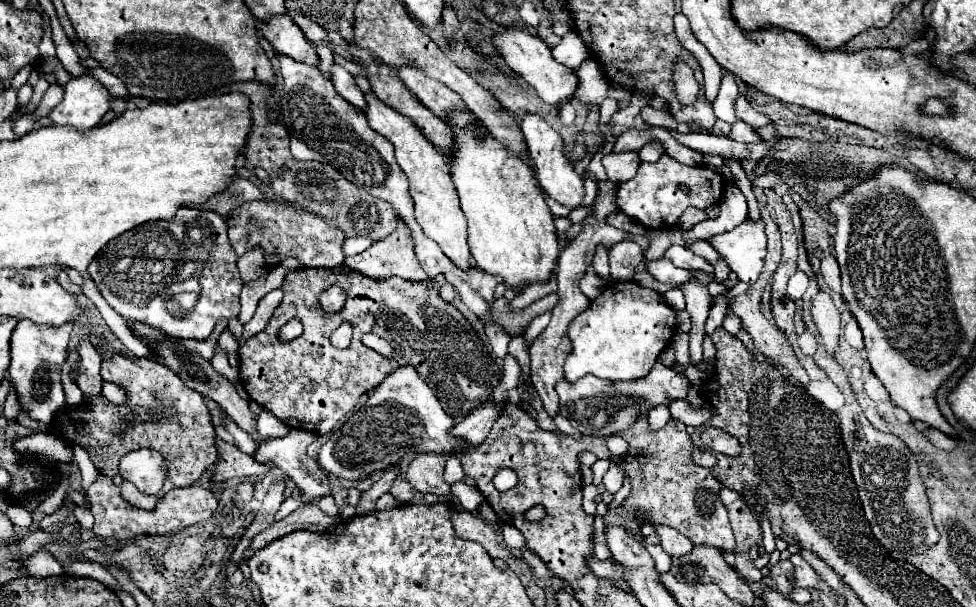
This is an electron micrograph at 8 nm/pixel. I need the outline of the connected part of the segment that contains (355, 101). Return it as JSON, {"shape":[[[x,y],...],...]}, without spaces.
{"shape":[[[334,64],[334,66],[330,68],[330,72],[328,72],[328,78],[332,80],[336,92],[338,92],[346,102],[350,102],[352,106],[364,110],[364,106],[366,106],[364,94],[362,94],[362,90],[356,86],[356,82],[354,82],[354,78],[352,78],[350,72],[346,72],[342,66]]]}

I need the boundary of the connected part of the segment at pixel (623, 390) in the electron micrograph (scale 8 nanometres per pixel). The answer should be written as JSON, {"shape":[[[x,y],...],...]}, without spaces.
{"shape":[[[660,362],[650,370],[648,376],[636,382],[608,382],[596,376],[584,376],[578,382],[570,384],[564,378],[556,384],[556,392],[560,396],[560,414],[582,434],[592,436],[614,436],[626,432],[640,416],[648,414],[648,410],[656,406],[670,406],[672,400],[686,398],[690,390],[690,382],[684,374],[678,374]]]}

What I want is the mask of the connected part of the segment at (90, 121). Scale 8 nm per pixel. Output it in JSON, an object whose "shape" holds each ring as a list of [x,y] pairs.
{"shape":[[[78,76],[64,86],[64,100],[48,118],[54,124],[74,126],[76,130],[84,132],[94,128],[108,110],[108,90],[92,76]]]}

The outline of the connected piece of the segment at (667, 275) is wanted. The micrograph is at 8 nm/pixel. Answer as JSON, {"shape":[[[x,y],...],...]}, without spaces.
{"shape":[[[660,258],[660,260],[644,260],[644,268],[650,276],[654,276],[660,282],[670,282],[670,284],[684,284],[688,280],[688,270],[680,270],[676,266],[672,266],[672,262],[668,258]]]}

